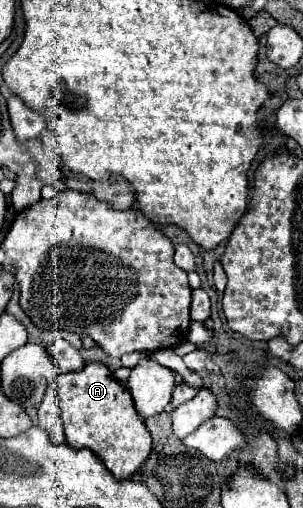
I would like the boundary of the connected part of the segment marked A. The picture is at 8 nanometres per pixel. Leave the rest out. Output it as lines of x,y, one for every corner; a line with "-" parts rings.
100,361
86,363
80,371
60,373
56,385
68,445
90,449
116,479
128,479
152,451
152,437
136,413
128,389

